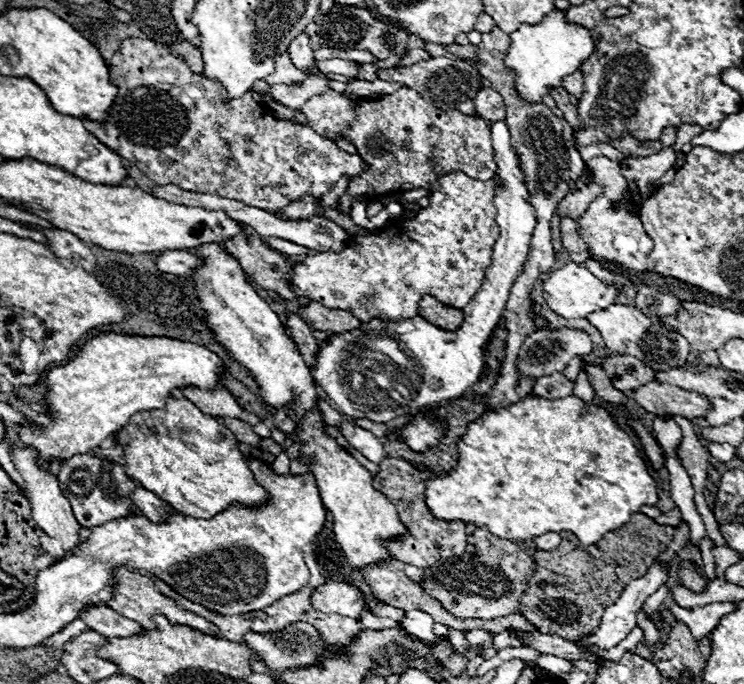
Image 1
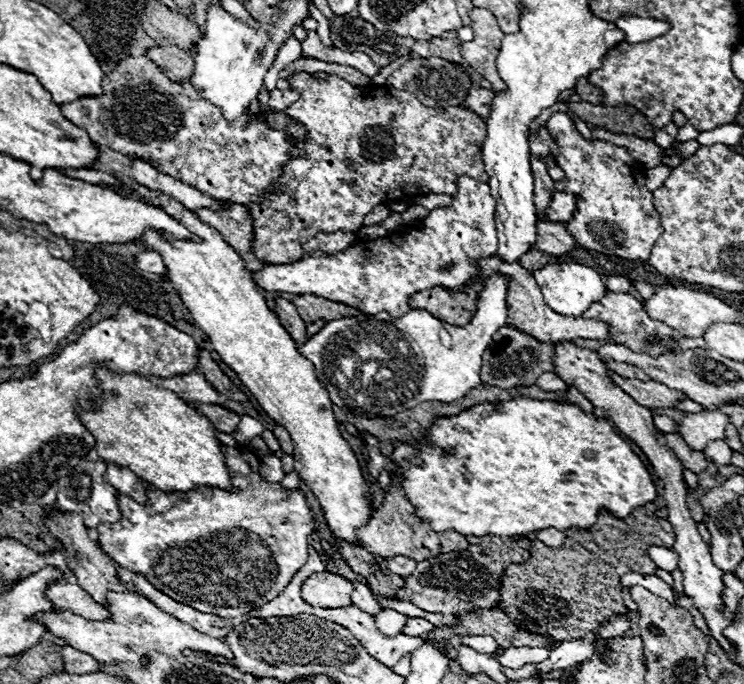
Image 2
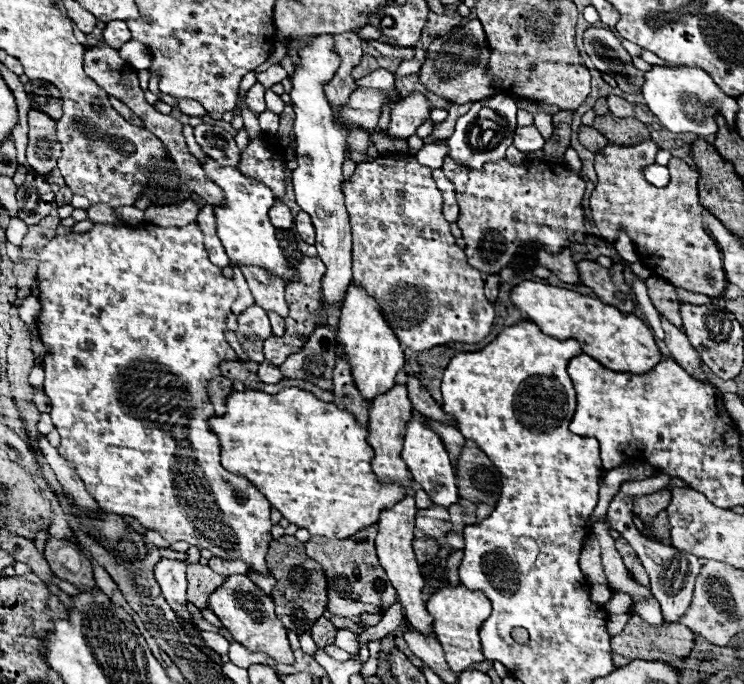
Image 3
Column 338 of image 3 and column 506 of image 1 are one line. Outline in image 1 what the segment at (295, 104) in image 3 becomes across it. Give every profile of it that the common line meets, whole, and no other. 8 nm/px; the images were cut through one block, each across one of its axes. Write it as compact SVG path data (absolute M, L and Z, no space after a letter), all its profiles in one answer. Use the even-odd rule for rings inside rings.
M556 10L546 14L538 24L522 24L518 32L510 34L510 52L506 56L506 66L518 76L518 93L526 102L538 102L548 94L550 88L558 88L562 76L576 72L590 54L594 52L594 42L586 28L564 22L564 12ZM492 122L490 132L494 160L498 164L496 176L504 182L504 188L496 200L496 222L500 226L500 238L494 244L486 280L464 308L462 326L456 332L446 332L432 326L422 316L404 318L400 322L382 322L380 318L374 318L358 332L346 332L342 336L330 334L330 342L320 348L318 364L316 370L312 370L312 376L334 400L340 414L388 424L396 418L414 414L424 406L460 398L478 382L484 366L482 346L502 318L510 288L524 268L526 256L530 252L532 232L538 222L536 212L528 202L530 194L522 182L516 154L510 146L510 132L506 130L506 122ZM376 338L394 340L406 358L400 364L394 362L388 354L376 348ZM374 380L380 380L380 386Z

